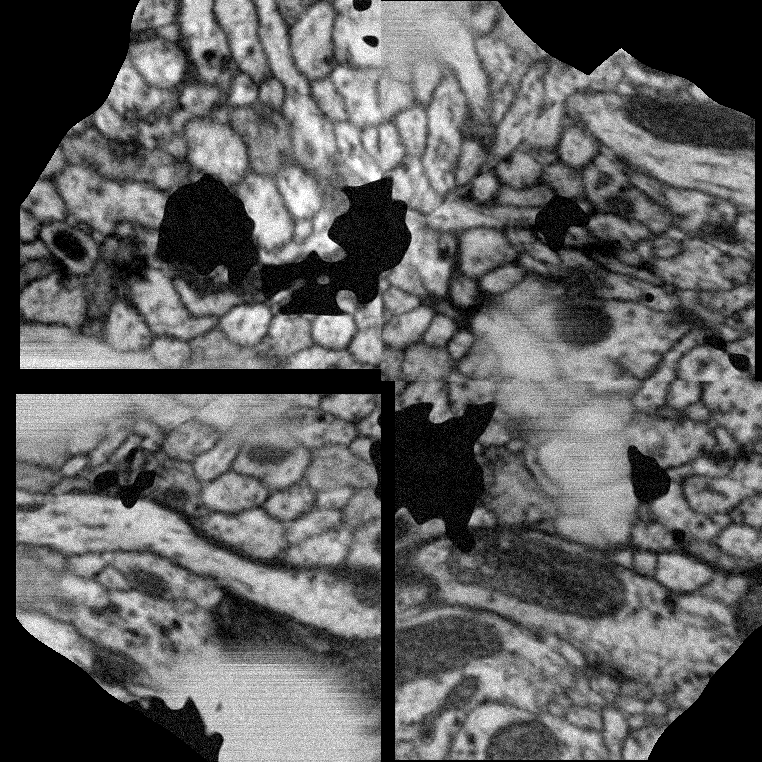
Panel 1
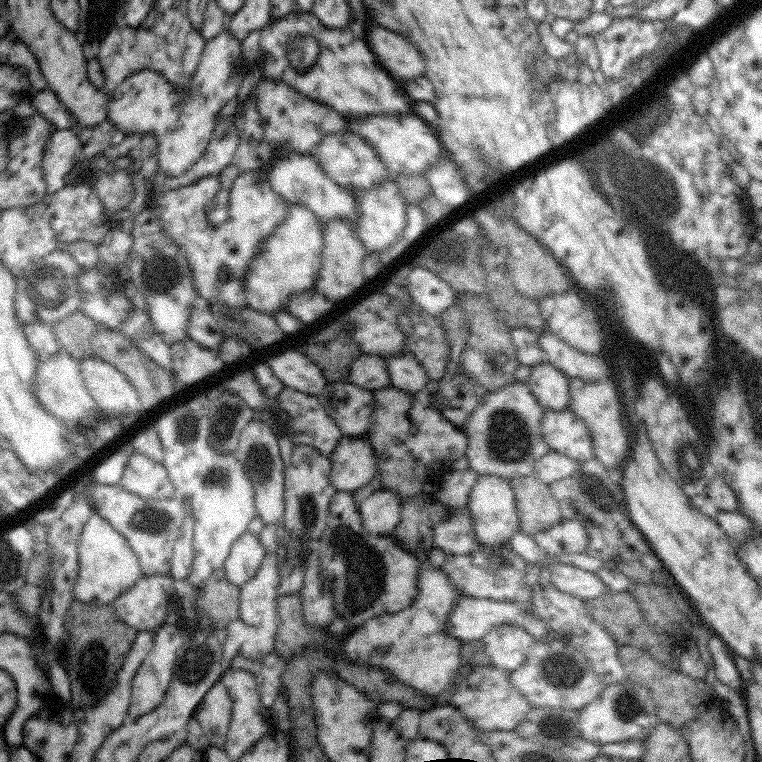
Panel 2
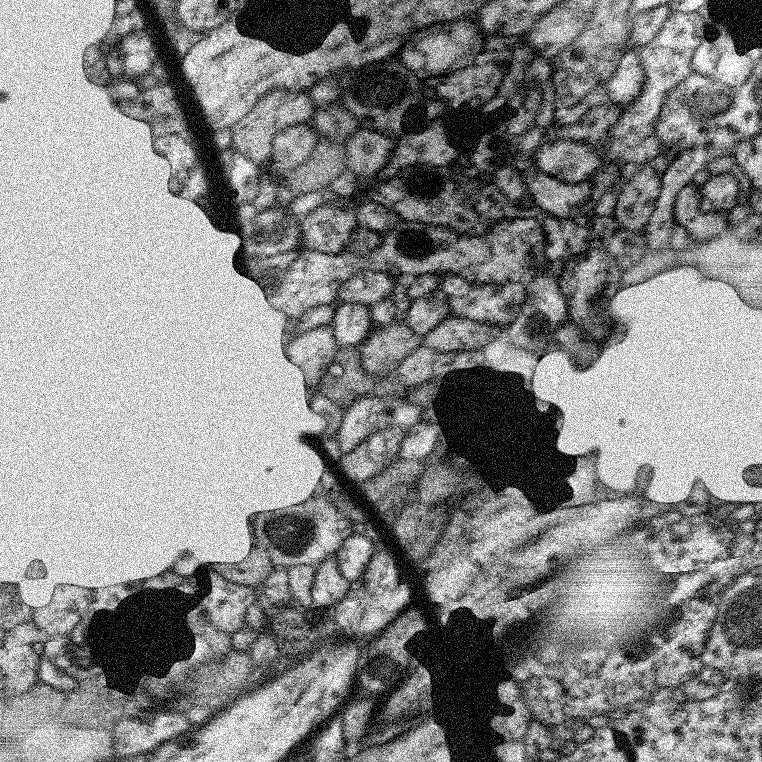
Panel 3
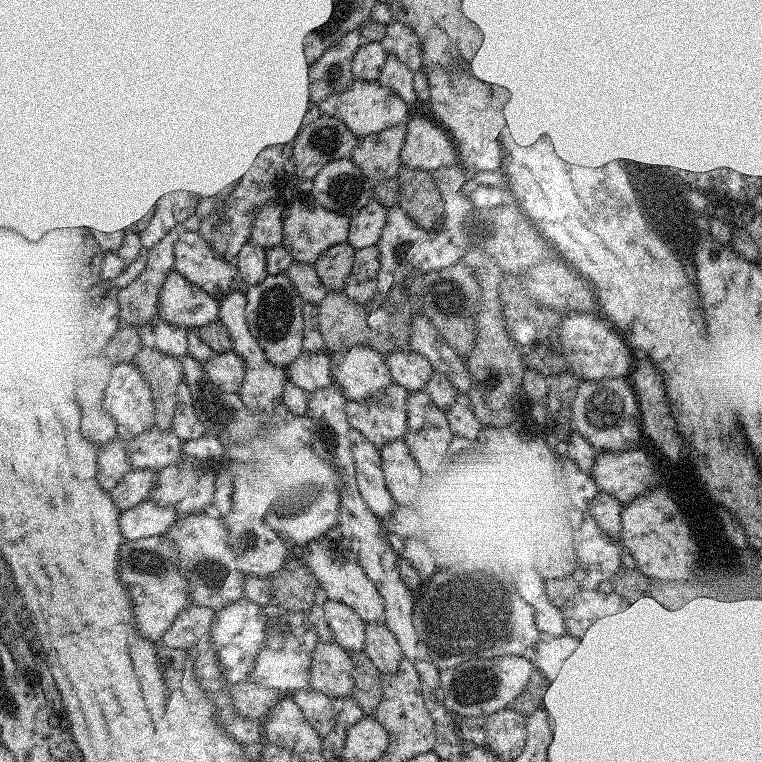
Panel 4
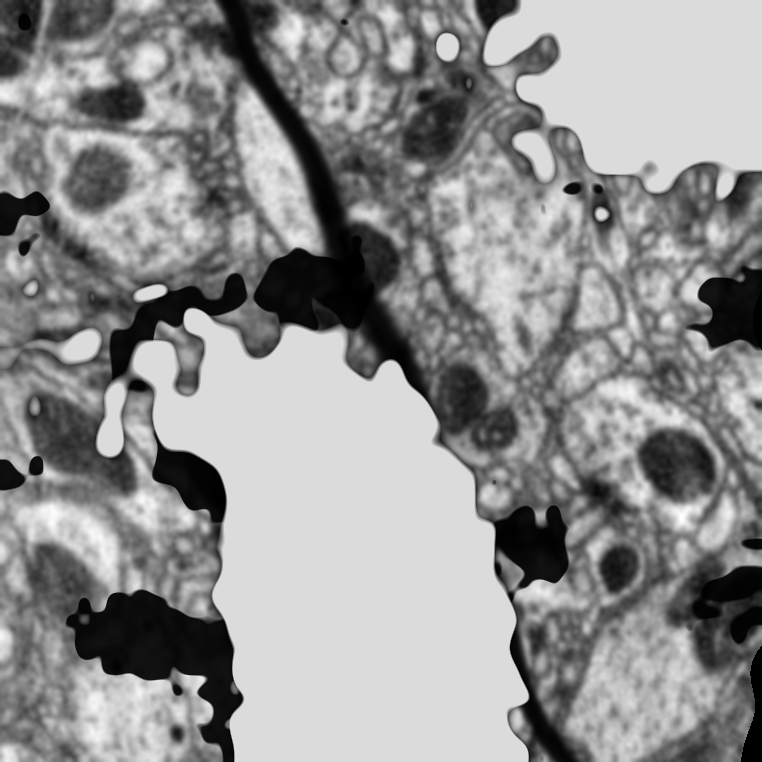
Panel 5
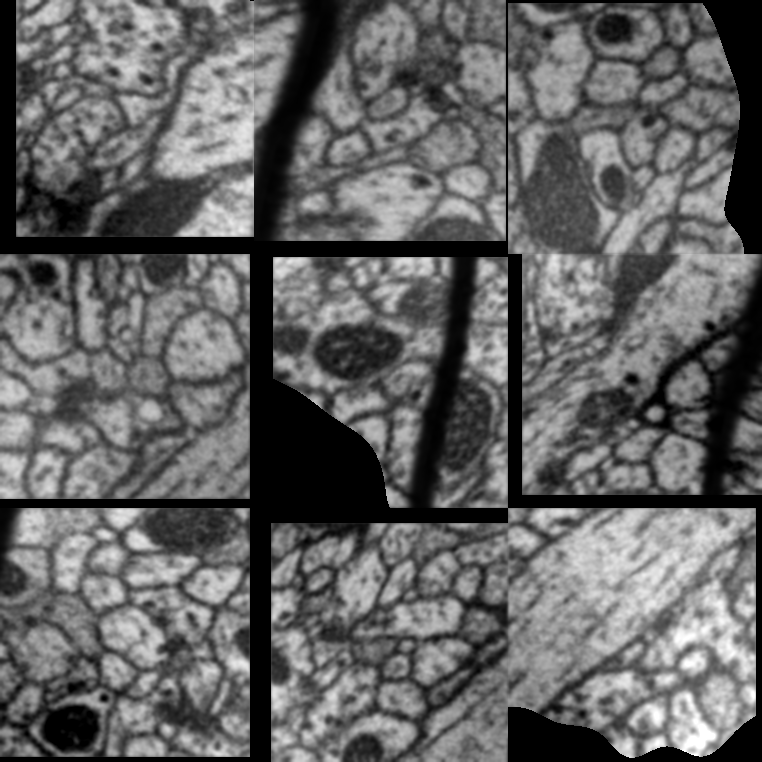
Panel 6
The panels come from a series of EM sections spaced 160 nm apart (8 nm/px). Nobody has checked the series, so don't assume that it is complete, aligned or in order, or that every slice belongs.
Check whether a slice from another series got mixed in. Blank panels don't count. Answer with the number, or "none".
5

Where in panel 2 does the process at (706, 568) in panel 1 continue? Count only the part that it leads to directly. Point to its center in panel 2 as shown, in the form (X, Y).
(399, 57)

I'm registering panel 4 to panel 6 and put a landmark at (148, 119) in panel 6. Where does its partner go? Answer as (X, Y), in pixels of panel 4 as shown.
(729, 212)

